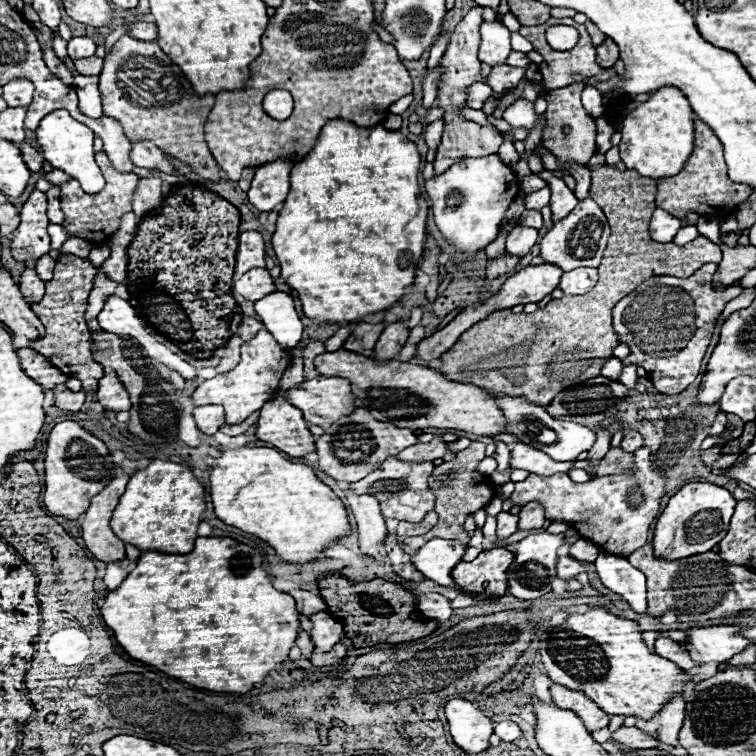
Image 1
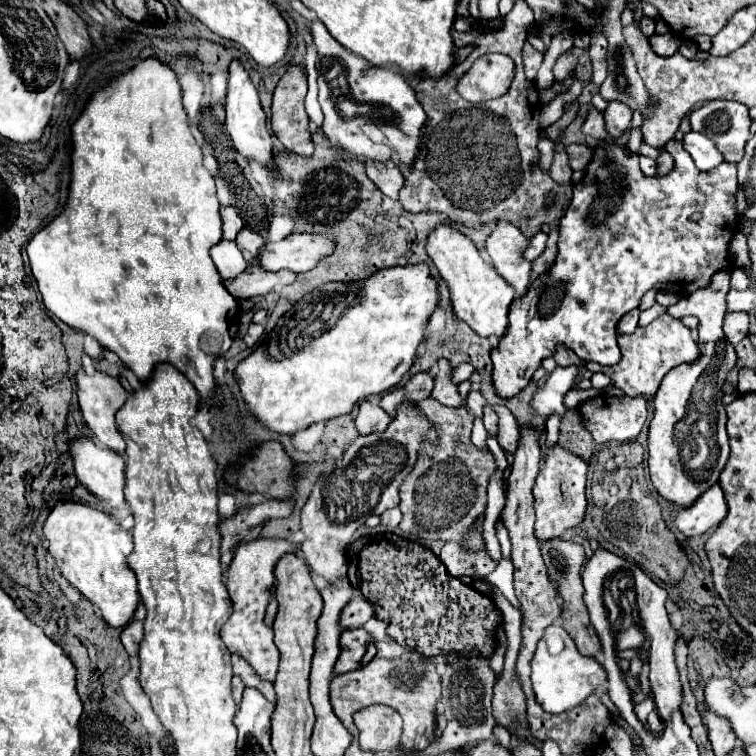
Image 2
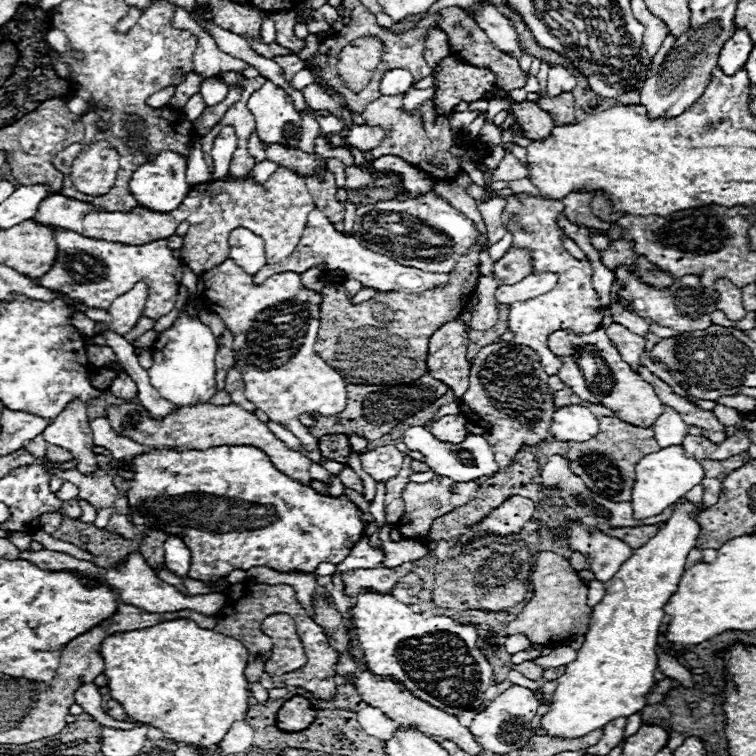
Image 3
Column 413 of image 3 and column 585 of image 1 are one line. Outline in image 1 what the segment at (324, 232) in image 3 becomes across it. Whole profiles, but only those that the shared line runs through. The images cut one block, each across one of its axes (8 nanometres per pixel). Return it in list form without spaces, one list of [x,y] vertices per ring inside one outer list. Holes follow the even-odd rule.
[[[576,268],[572,272],[562,274],[560,288],[564,290],[564,294],[580,296],[580,294],[590,292],[590,288],[594,288],[596,280],[598,280],[596,268]]]

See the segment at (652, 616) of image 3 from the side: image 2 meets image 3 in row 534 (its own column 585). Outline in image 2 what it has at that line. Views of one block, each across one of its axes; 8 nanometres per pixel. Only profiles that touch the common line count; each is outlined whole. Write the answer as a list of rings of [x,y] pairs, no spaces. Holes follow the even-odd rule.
[[[560,622],[552,624],[550,628],[546,628],[544,636],[538,642],[536,654],[532,658],[532,686],[536,692],[536,700],[538,704],[552,714],[570,710],[574,706],[578,706],[580,702],[584,702],[596,686],[606,682],[606,670],[604,666],[596,660],[596,658],[588,658],[582,656],[574,644],[574,640],[570,638],[570,634],[560,626]],[[548,644],[562,644],[558,654],[550,654]]]

